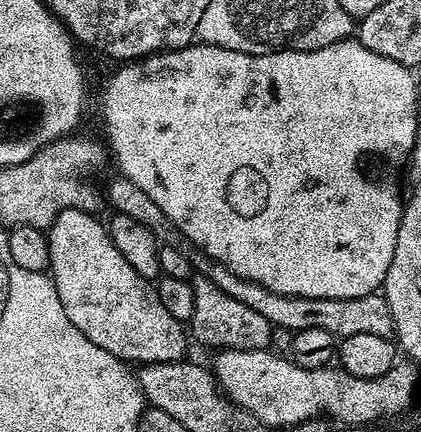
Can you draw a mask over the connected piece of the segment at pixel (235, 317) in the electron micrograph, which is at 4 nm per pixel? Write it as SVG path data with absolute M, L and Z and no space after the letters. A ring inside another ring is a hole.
M195 276L192 281L196 295L196 311L188 323L189 332L202 345L211 345L211 350L223 349L266 349L271 344L272 326L268 319L257 311L252 311L245 303L240 303L204 277Z

